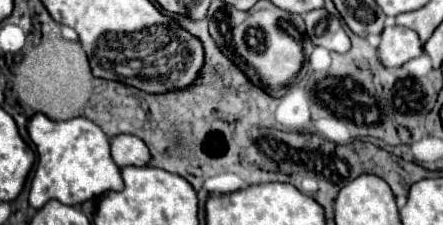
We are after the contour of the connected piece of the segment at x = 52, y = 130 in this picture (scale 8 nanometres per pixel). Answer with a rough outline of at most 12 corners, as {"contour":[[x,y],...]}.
{"contour":[[34,114],[30,204],[74,206],[124,188],[88,118]]}

